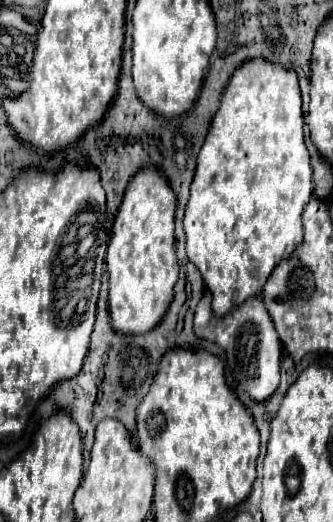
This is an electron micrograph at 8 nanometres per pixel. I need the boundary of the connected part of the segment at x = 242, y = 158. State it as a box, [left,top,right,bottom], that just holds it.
[183,56,311,316]

